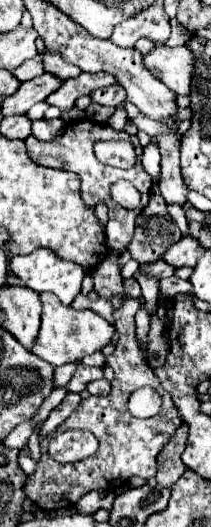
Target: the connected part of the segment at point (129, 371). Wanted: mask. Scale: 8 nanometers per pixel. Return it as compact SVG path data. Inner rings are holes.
M116 257L116 259L104 259L92 273L94 291L98 293L98 297L106 301L110 301L112 297L122 299L120 307L112 313L114 327L120 339L116 343L116 351L106 357L106 365L112 367L116 375L112 381L112 391L105 397L90 396L88 399L82 399L80 405L72 411L72 415L56 429L58 433L68 431L68 429L88 429L98 437L100 449L96 451L96 455L88 459L82 459L76 463L60 463L48 455L50 437L40 439L42 459L36 465L36 473L28 477L24 491L44 511L60 511L60 509L74 507L82 495L90 491L98 491L98 489L116 487L118 483L124 483L130 477L142 477L142 479L154 477L156 475L156 455L172 439L178 425L182 425L182 419L170 399L170 393L162 389L158 377L152 373L152 369L144 361L142 347L138 345L138 339L136 339L136 323L134 323L134 315L142 307L142 303L140 299L128 297L124 293L124 277L120 275L120 269L122 267L118 265L118 257ZM150 383L154 383L156 391L162 395L162 409L156 417L136 419L128 413L128 397L134 389L140 389Z

